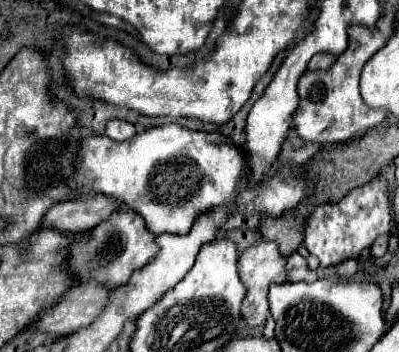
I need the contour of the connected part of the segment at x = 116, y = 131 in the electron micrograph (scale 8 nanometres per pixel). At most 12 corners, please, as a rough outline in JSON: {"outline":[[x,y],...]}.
{"outline":[[112,120],[106,136],[112,140],[128,140],[136,134],[134,124]]}

